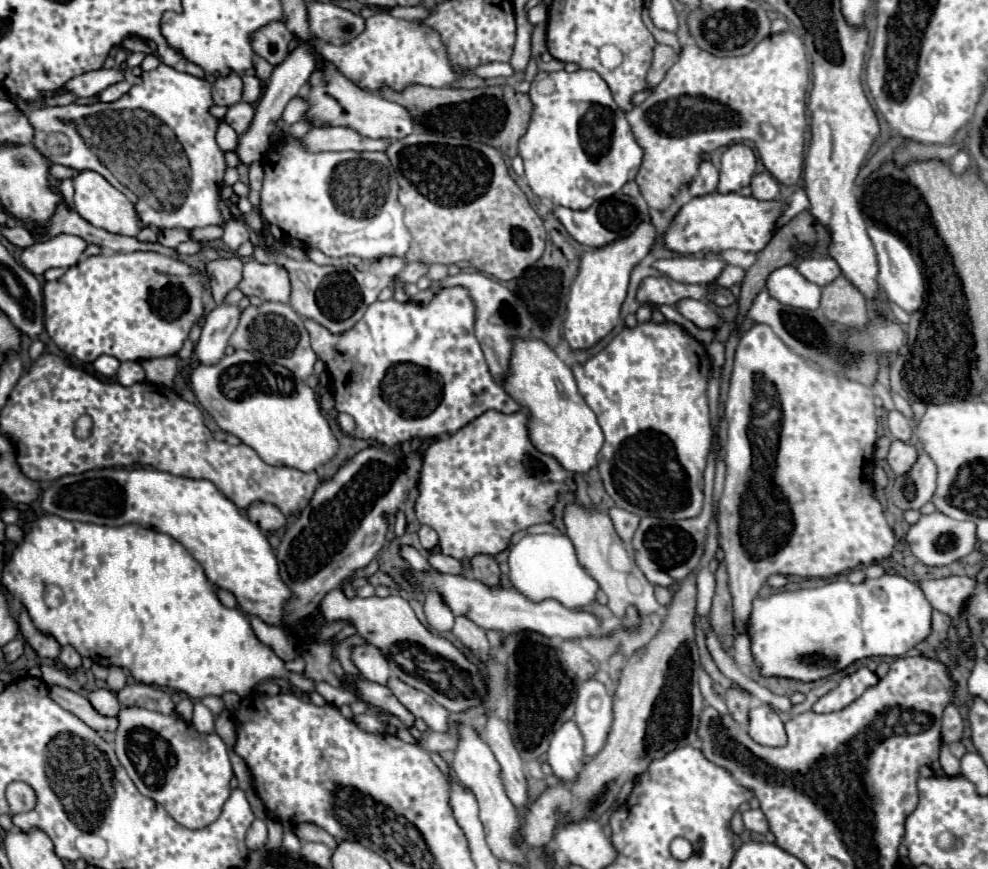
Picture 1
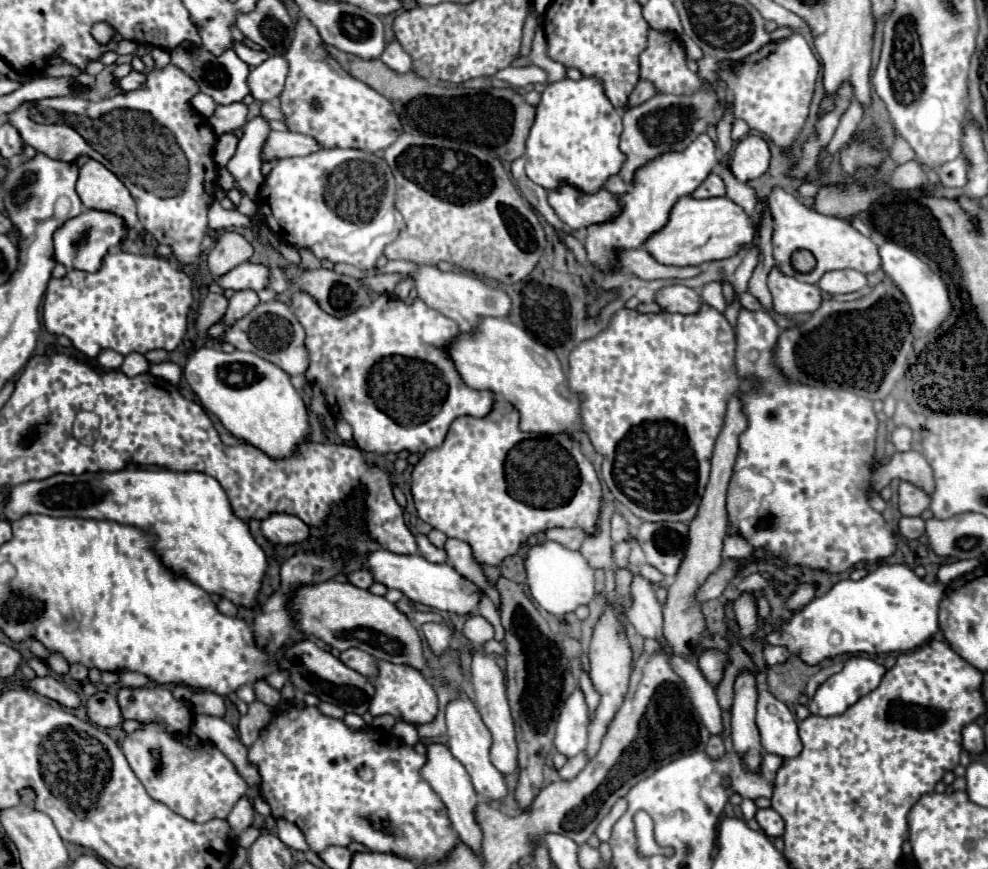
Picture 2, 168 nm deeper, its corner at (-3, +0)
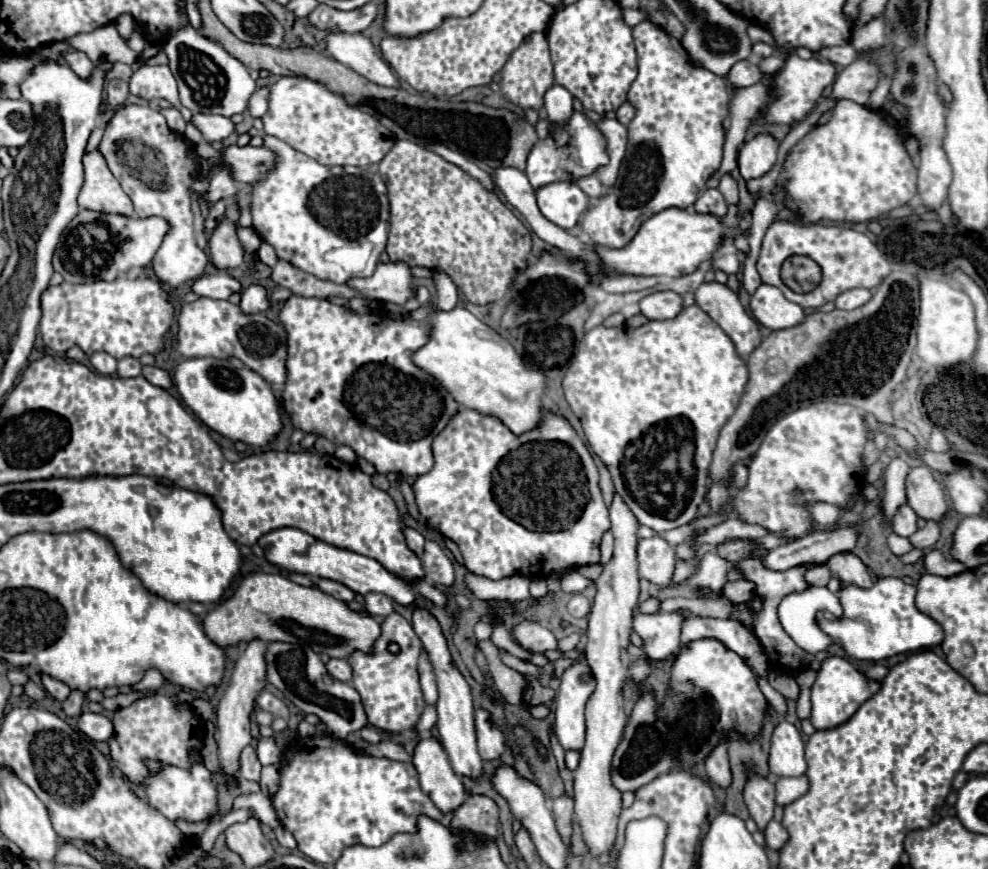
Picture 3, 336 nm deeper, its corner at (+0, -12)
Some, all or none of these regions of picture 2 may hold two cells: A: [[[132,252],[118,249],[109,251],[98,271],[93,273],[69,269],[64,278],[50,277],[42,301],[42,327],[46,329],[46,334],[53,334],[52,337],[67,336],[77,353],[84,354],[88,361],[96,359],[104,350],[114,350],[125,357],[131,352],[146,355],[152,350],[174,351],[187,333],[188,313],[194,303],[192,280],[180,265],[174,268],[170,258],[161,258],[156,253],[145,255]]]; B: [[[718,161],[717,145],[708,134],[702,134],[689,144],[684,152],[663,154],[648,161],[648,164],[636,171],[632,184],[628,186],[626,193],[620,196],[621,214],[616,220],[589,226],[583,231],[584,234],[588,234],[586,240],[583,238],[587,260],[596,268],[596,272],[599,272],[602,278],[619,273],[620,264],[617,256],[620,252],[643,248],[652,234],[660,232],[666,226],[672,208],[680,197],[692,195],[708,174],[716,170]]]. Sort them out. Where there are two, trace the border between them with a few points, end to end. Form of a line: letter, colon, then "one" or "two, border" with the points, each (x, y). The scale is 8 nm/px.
A: one
B: one

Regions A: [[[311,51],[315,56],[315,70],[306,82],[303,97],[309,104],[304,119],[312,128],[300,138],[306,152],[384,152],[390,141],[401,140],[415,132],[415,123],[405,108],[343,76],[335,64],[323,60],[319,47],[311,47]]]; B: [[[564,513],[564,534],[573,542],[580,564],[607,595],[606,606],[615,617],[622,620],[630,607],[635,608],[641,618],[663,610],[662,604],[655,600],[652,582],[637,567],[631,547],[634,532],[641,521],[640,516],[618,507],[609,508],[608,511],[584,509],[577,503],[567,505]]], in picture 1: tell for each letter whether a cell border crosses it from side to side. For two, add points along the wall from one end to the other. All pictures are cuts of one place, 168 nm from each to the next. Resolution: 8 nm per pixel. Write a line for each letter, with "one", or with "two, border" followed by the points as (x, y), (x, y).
A: two, border (312, 127), (350, 127), (358, 134), (366, 137), (373, 139), (388, 138), (390, 140)
B: two, border (607, 511), (606, 513), (612, 522), (614, 531), (630, 545)

